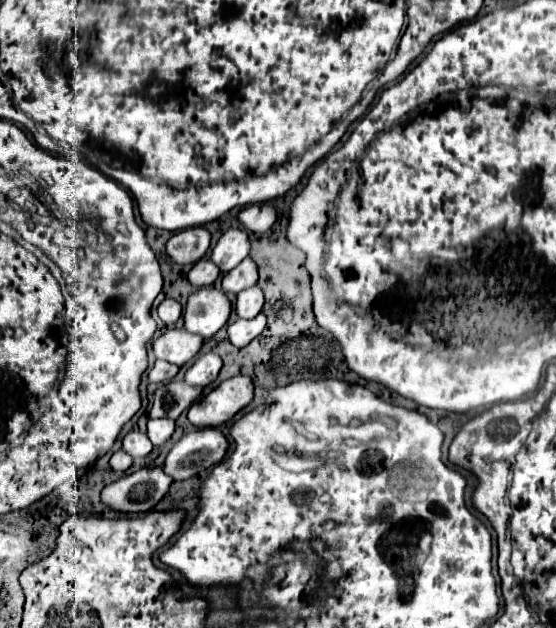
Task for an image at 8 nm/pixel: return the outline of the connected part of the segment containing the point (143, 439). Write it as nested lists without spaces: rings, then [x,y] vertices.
[[[128,432],[122,440],[122,448],[132,456],[132,458],[142,458],[142,456],[148,456],[150,450],[152,450],[152,442],[148,440],[146,434],[142,432]]]

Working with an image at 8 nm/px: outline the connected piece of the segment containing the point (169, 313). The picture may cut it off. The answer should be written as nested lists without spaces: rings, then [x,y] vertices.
[[[166,298],[166,300],[158,306],[158,316],[160,316],[160,320],[162,320],[164,324],[168,324],[168,326],[174,326],[174,324],[178,322],[180,312],[182,312],[182,306],[180,306],[176,300],[172,300],[172,298]]]

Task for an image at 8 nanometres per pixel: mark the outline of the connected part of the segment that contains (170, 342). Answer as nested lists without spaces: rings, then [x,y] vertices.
[[[170,328],[160,338],[154,340],[152,348],[156,358],[166,360],[176,366],[184,366],[190,358],[194,358],[202,346],[202,336],[190,334],[184,328]]]

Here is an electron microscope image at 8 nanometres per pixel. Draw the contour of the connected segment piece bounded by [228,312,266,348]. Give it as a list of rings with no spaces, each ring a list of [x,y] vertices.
[[[260,312],[252,320],[236,320],[234,324],[228,326],[228,338],[236,348],[244,348],[250,344],[266,326],[266,316]]]

